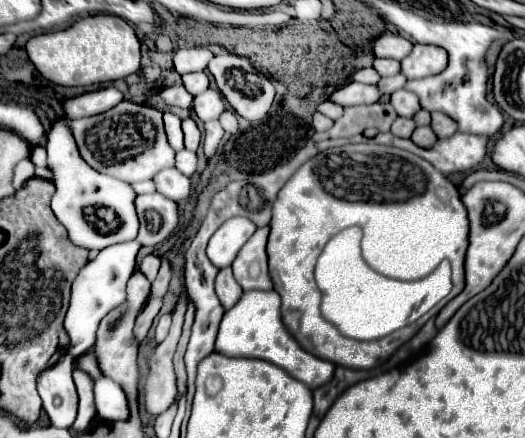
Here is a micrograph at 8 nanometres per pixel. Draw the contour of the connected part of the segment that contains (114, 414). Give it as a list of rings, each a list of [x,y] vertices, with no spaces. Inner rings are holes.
[[[102,377],[94,381],[94,403],[96,403],[98,417],[102,419],[110,419],[110,421],[128,419],[126,395],[110,379]]]

